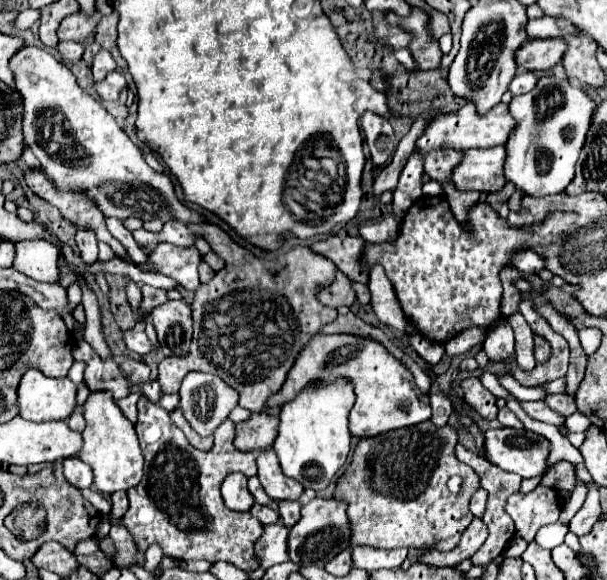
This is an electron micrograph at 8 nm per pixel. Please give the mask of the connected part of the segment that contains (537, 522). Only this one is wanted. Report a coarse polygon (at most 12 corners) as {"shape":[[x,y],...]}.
{"shape":[[538,486],[508,498],[516,534],[532,542],[542,526],[558,520],[560,496]]}

